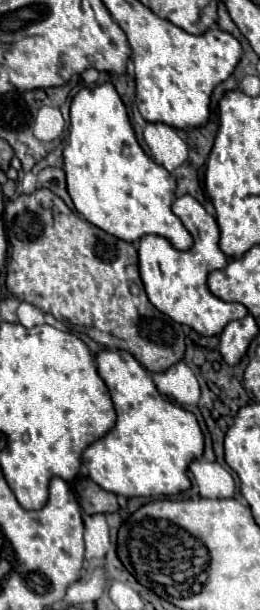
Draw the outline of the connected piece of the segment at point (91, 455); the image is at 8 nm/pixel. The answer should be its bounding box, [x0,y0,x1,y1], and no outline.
[83,351,203,499]

